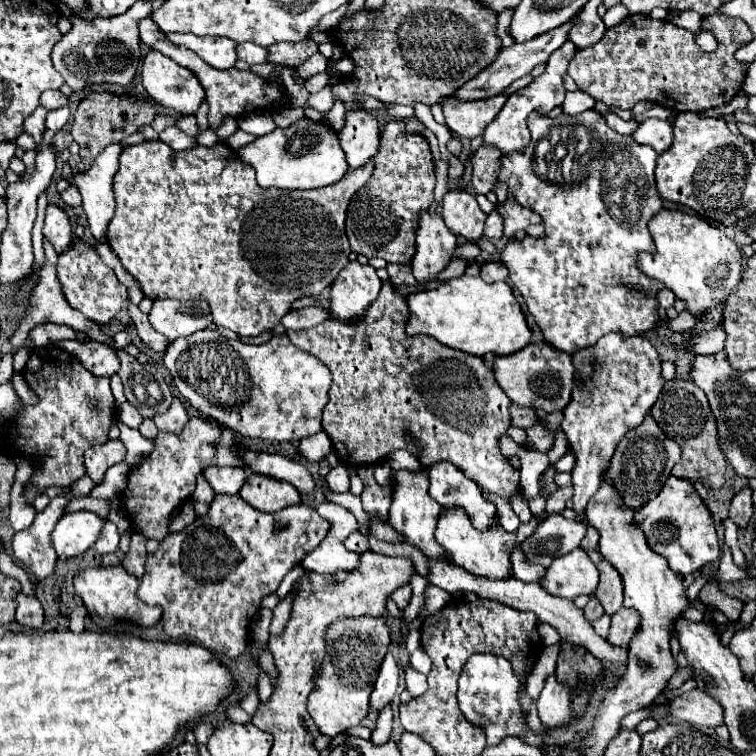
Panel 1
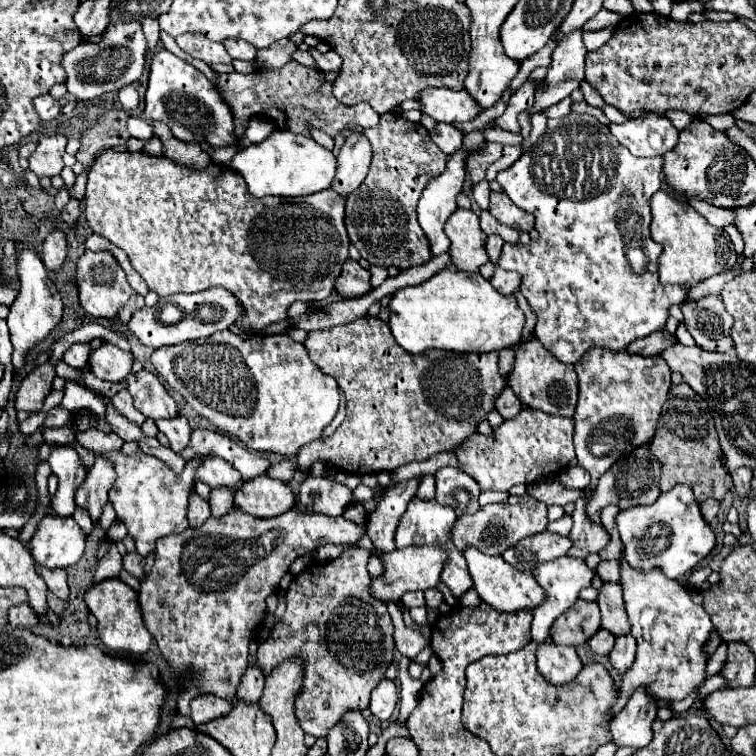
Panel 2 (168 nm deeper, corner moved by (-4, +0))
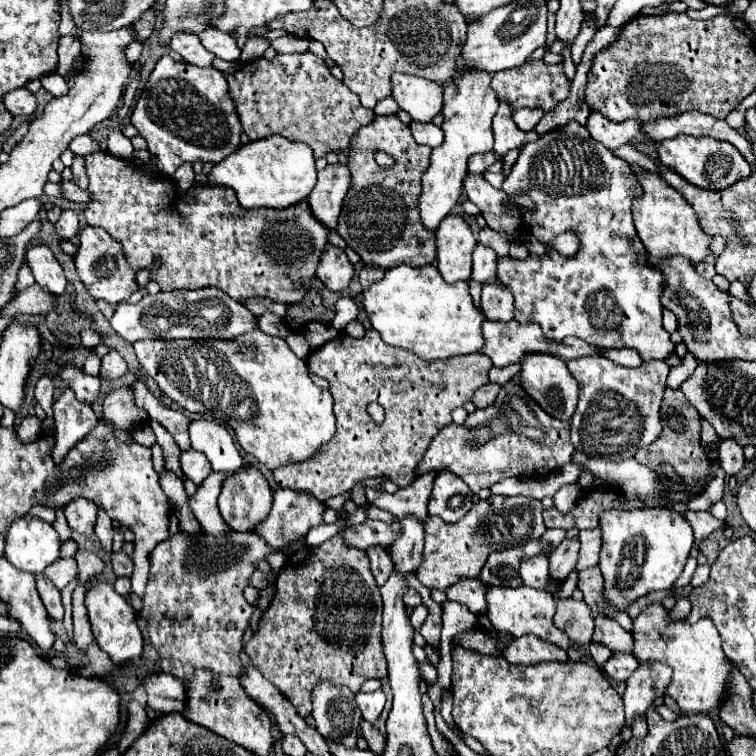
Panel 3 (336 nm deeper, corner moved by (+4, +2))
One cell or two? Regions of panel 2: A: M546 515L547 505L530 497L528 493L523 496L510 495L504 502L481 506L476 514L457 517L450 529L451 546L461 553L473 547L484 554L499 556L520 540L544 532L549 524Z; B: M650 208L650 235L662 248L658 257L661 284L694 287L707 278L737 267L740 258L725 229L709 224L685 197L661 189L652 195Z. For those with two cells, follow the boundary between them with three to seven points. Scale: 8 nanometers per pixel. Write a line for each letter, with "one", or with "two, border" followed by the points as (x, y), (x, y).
A: one
B: one

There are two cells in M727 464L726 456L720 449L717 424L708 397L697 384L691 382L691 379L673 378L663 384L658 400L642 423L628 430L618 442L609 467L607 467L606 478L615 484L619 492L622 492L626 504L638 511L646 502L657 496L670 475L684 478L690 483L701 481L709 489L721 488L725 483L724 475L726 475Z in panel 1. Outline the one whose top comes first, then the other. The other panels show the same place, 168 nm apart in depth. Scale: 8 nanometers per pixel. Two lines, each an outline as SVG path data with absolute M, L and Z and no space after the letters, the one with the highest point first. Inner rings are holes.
M673 378L663 384L650 413L666 436L681 448L680 461L672 467L671 475L689 480L690 483L701 481L709 489L721 488L725 483L728 463L720 449L715 416L704 391L691 379Z
M649 413L639 426L628 430L618 442L607 467L606 478L615 484L619 492L622 492L626 504L638 511L662 490L671 475L672 467L680 461L680 457L681 448L666 436Z

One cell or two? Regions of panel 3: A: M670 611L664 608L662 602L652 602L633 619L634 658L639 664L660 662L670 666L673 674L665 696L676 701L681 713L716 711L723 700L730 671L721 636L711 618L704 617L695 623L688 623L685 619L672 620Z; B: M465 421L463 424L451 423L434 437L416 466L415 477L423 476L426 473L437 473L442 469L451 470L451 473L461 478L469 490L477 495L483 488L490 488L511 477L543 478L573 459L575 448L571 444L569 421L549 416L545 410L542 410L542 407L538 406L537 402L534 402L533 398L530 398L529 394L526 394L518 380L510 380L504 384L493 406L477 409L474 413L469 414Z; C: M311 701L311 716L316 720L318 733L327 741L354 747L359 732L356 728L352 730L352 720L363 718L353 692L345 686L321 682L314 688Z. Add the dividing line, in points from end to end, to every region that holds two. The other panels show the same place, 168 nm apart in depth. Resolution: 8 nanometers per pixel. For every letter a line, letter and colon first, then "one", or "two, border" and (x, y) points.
A: one
B: one
C: one

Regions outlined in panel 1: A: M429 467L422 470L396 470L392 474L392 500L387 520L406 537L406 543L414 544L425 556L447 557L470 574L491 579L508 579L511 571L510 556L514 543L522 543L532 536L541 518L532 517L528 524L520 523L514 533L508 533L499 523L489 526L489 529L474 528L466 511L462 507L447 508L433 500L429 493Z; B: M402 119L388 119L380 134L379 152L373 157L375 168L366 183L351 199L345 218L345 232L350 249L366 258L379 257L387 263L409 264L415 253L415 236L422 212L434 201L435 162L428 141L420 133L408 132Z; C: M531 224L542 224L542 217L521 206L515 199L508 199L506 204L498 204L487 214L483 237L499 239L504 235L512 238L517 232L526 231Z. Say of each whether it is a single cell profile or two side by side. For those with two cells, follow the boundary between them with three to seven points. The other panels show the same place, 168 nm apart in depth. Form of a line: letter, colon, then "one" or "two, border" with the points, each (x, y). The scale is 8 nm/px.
A: two, border (442, 507), (437, 517), (433, 536), (447, 556)
B: one
C: two, border (496, 208), (502, 217), (503, 234)

